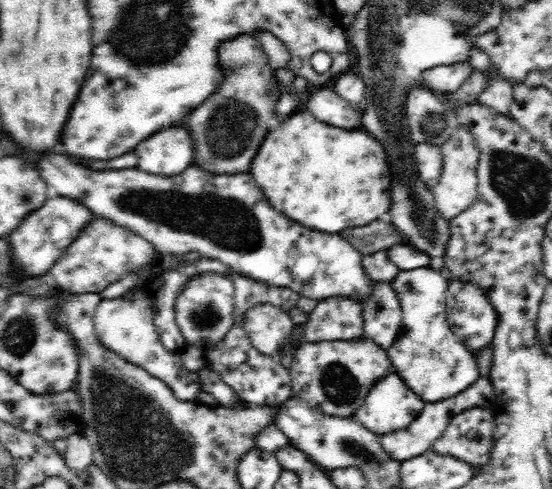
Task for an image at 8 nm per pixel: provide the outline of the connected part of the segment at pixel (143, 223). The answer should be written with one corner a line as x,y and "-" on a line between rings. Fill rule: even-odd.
49,148
33,158
33,167
60,196
81,203
97,216
132,231
145,241
153,244
160,255
177,256
197,251
204,258
223,262
234,273
251,277
279,287
289,287
301,296
316,300
331,297
349,297
365,307
373,295
376,281
363,266
363,254
351,245
341,234
323,233
279,213
269,201
263,189
255,183
255,177
247,173
208,173
201,165
193,163
187,170
175,176
161,176
139,169
123,171
89,171
81,165
73,165
69,155
57,153
57,148

